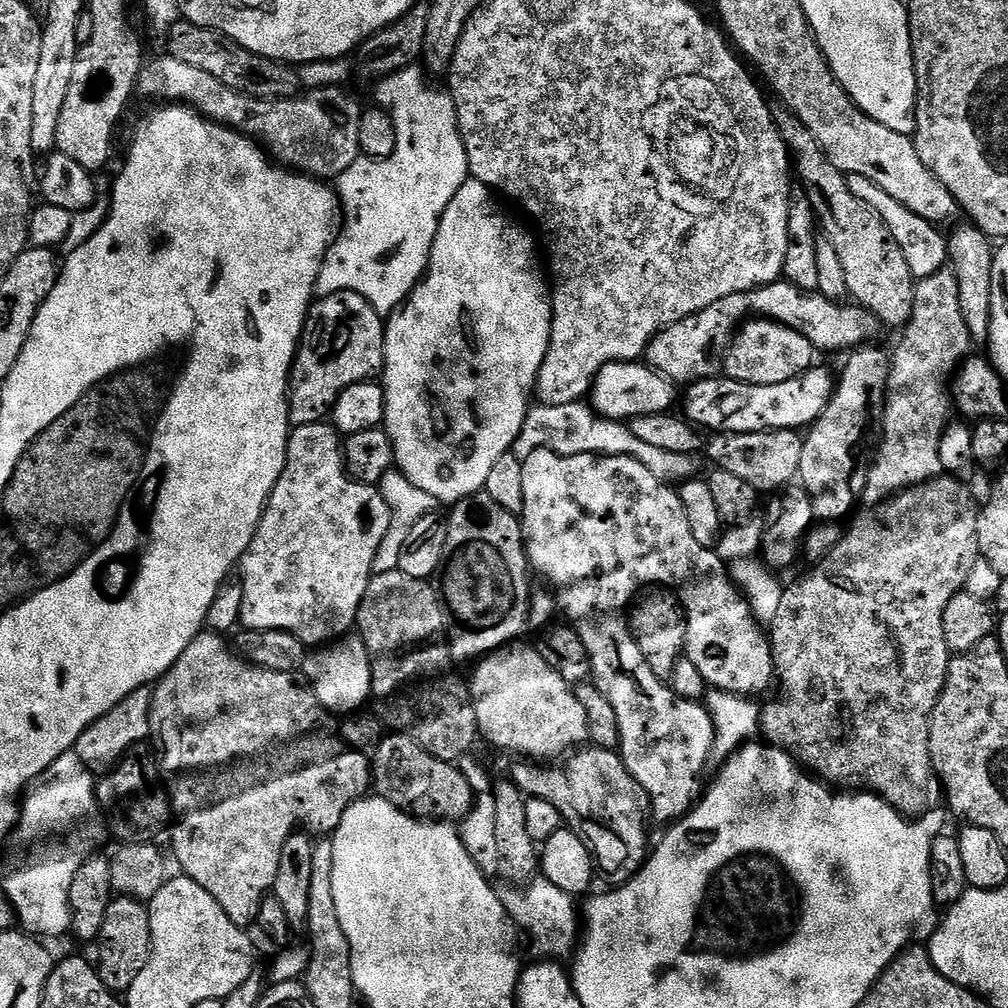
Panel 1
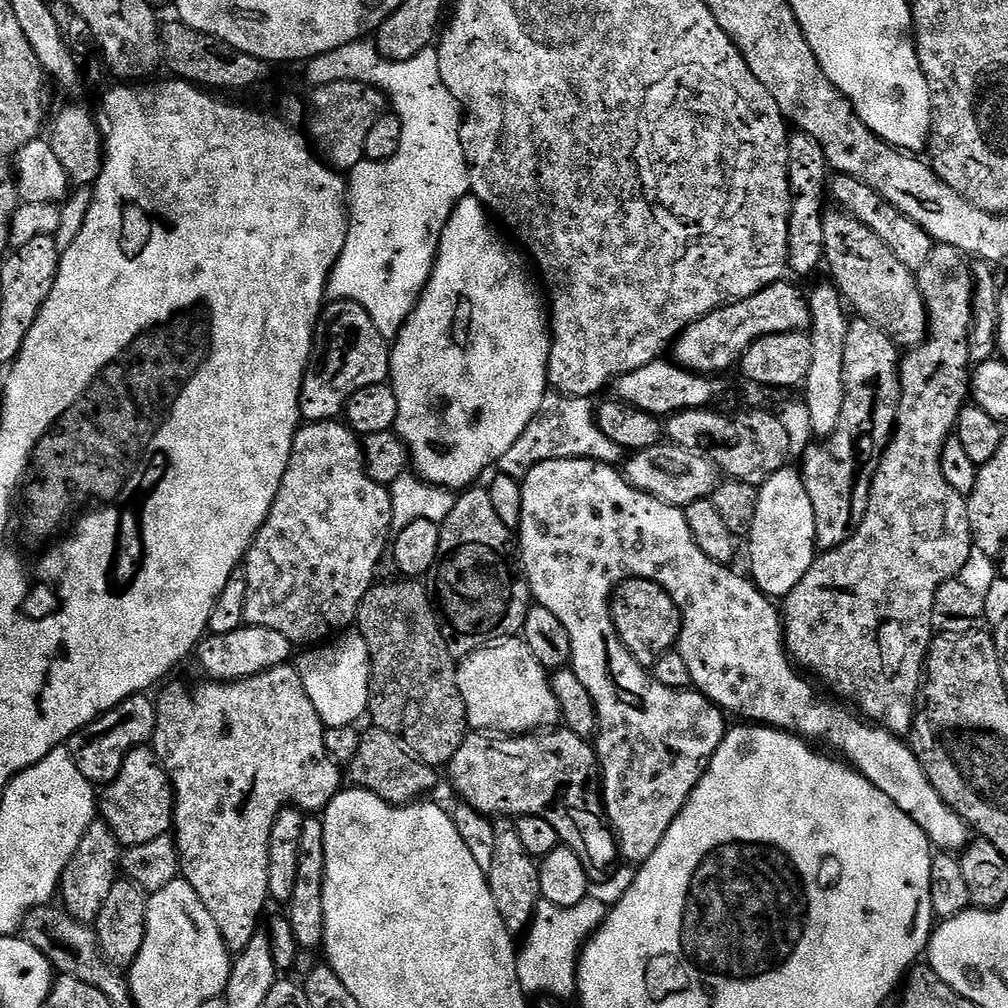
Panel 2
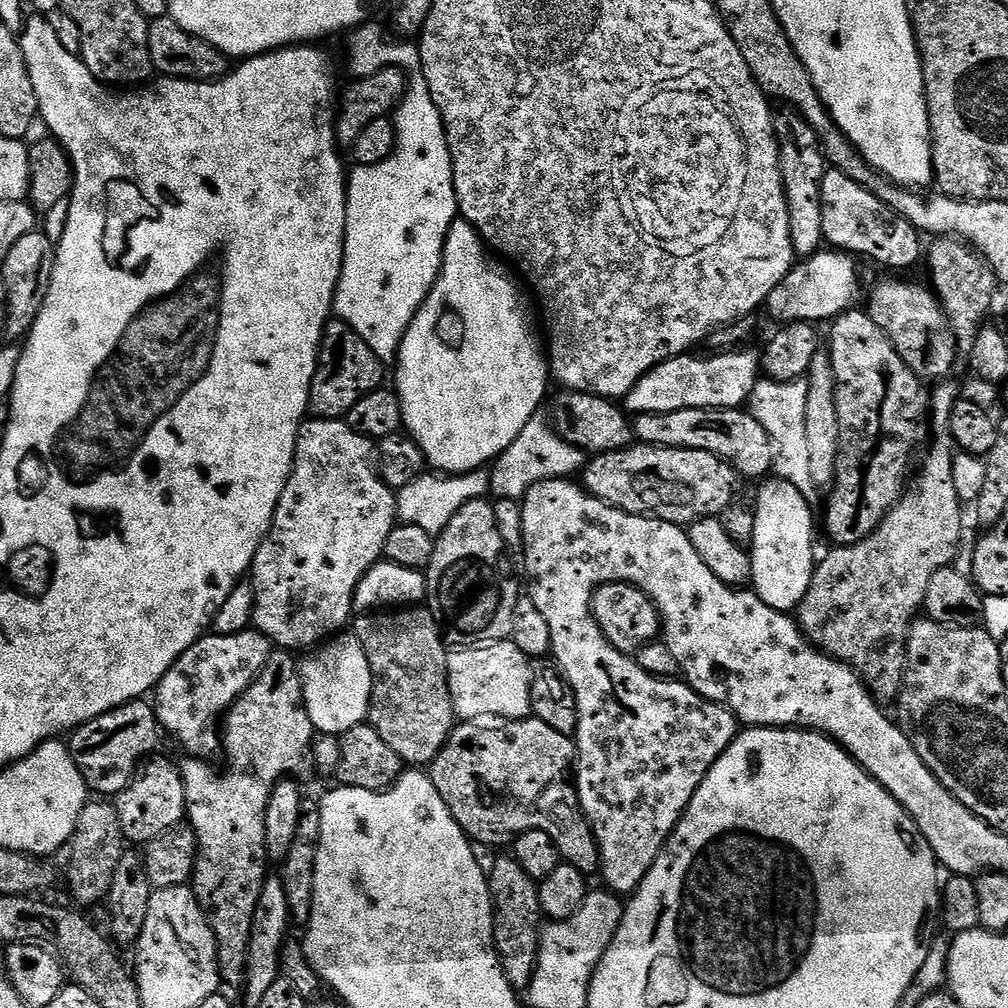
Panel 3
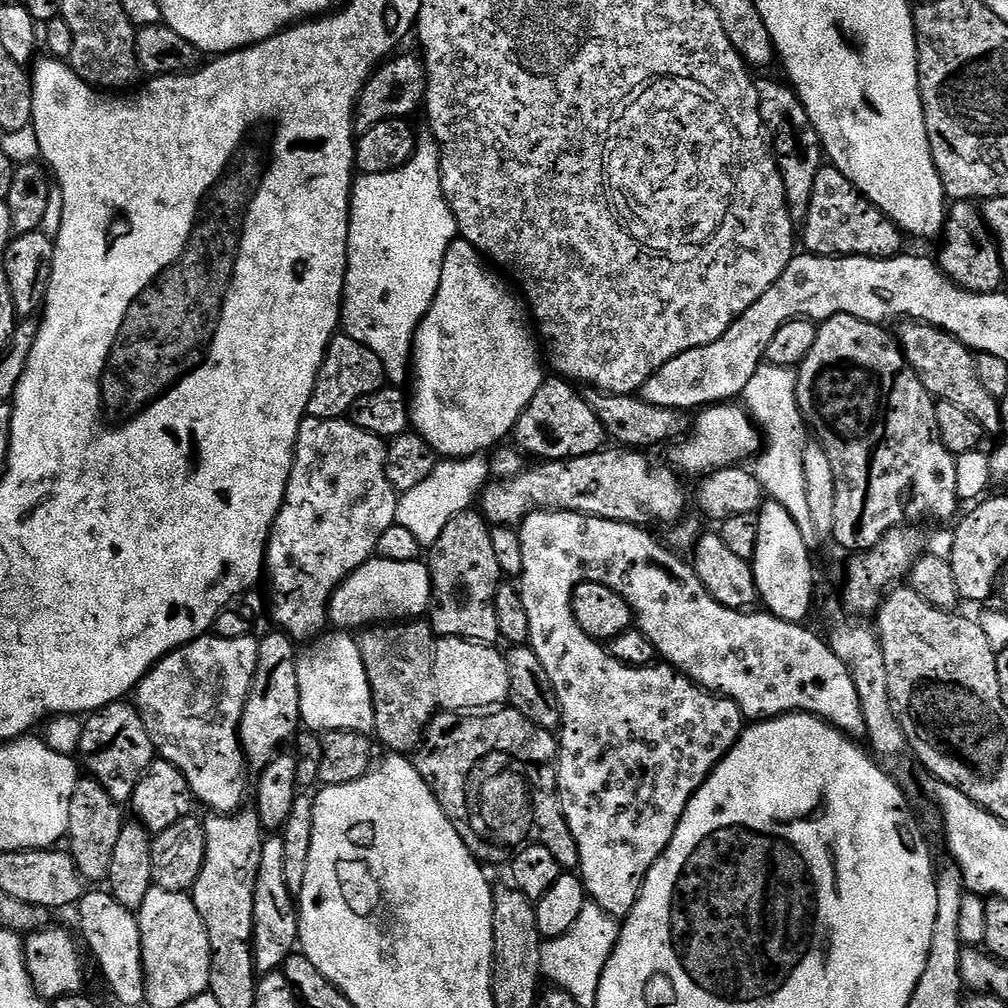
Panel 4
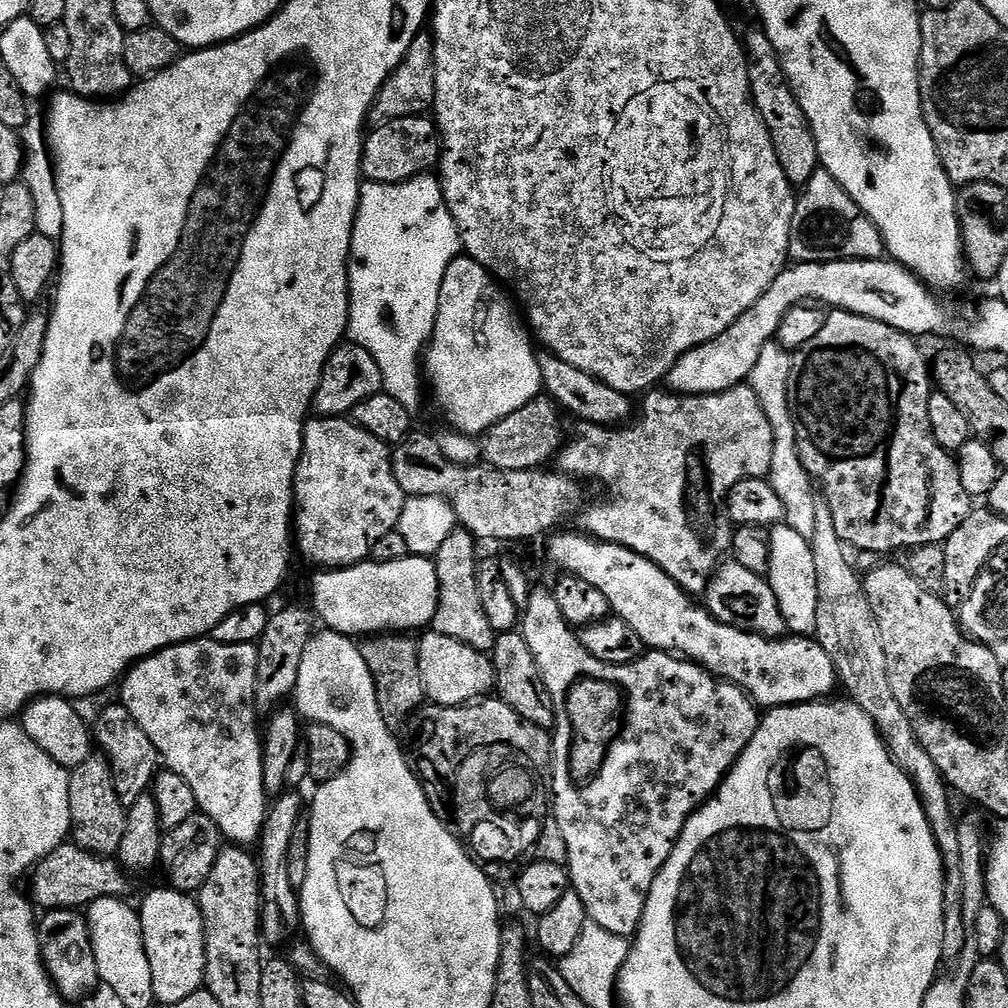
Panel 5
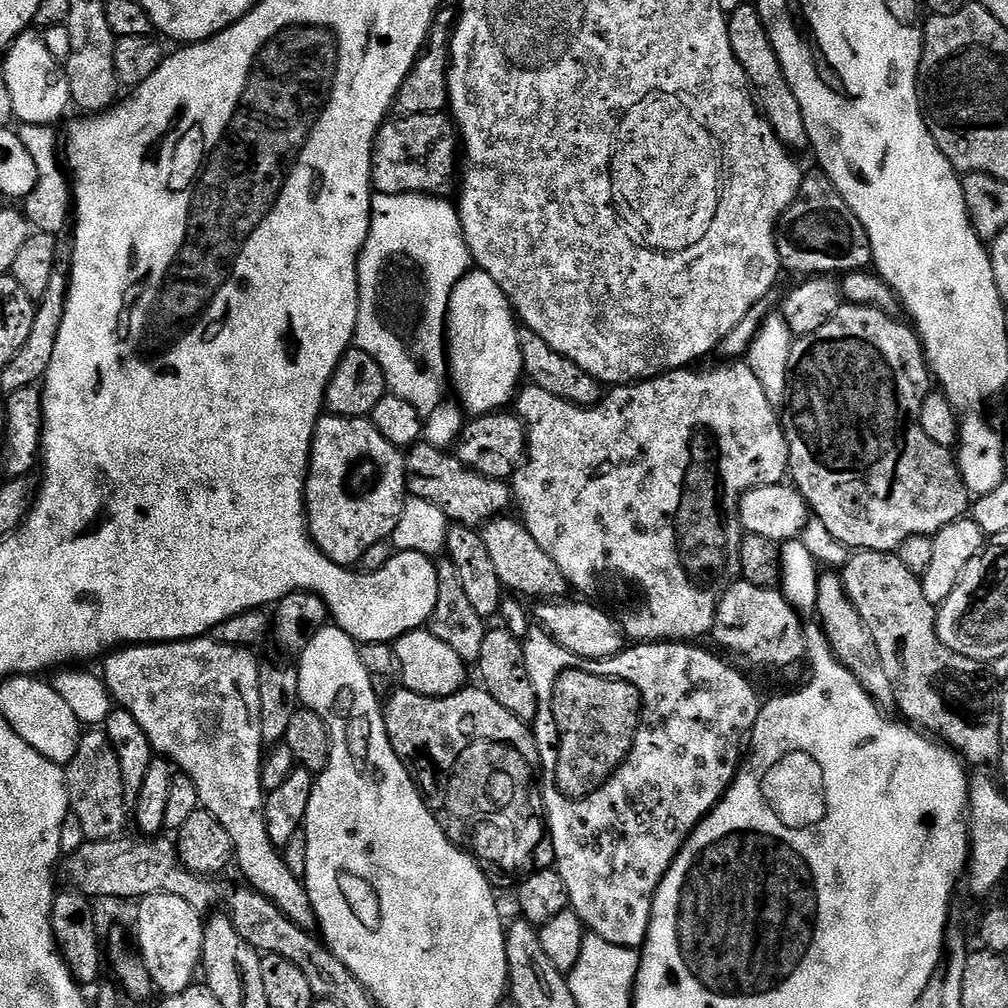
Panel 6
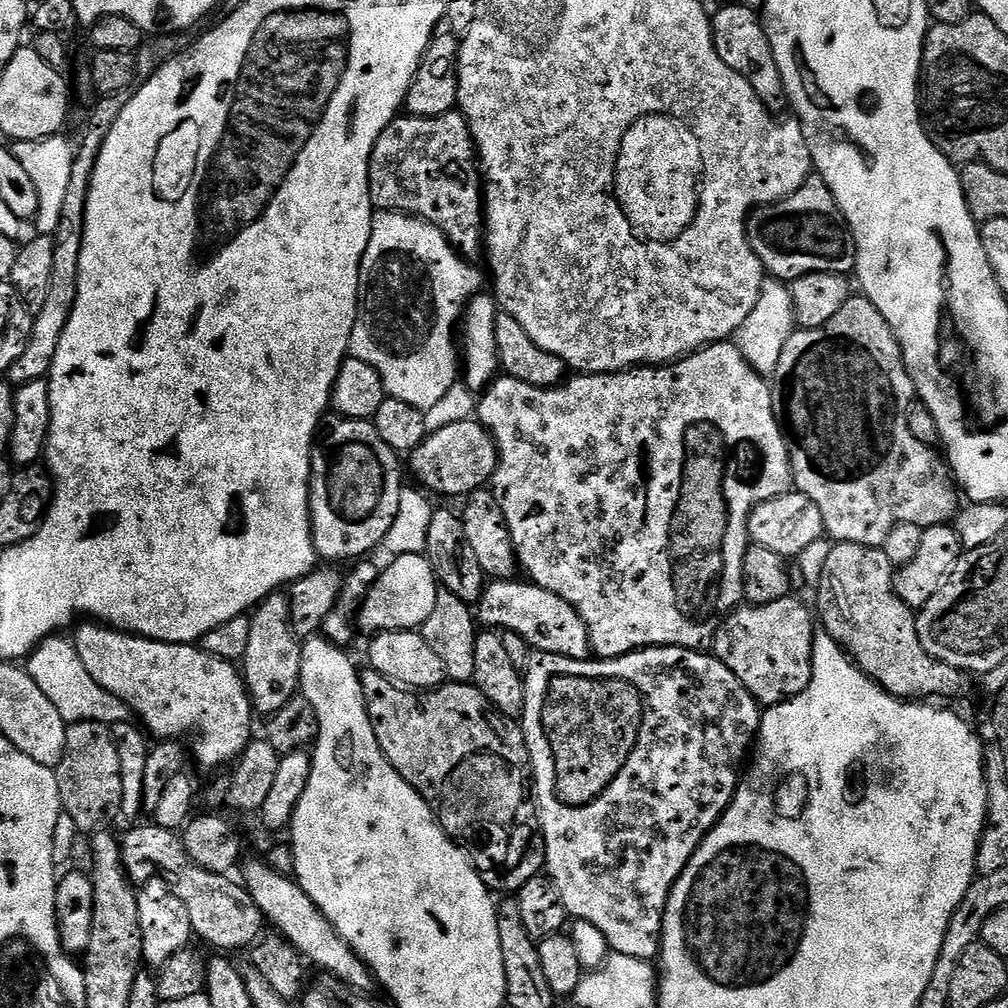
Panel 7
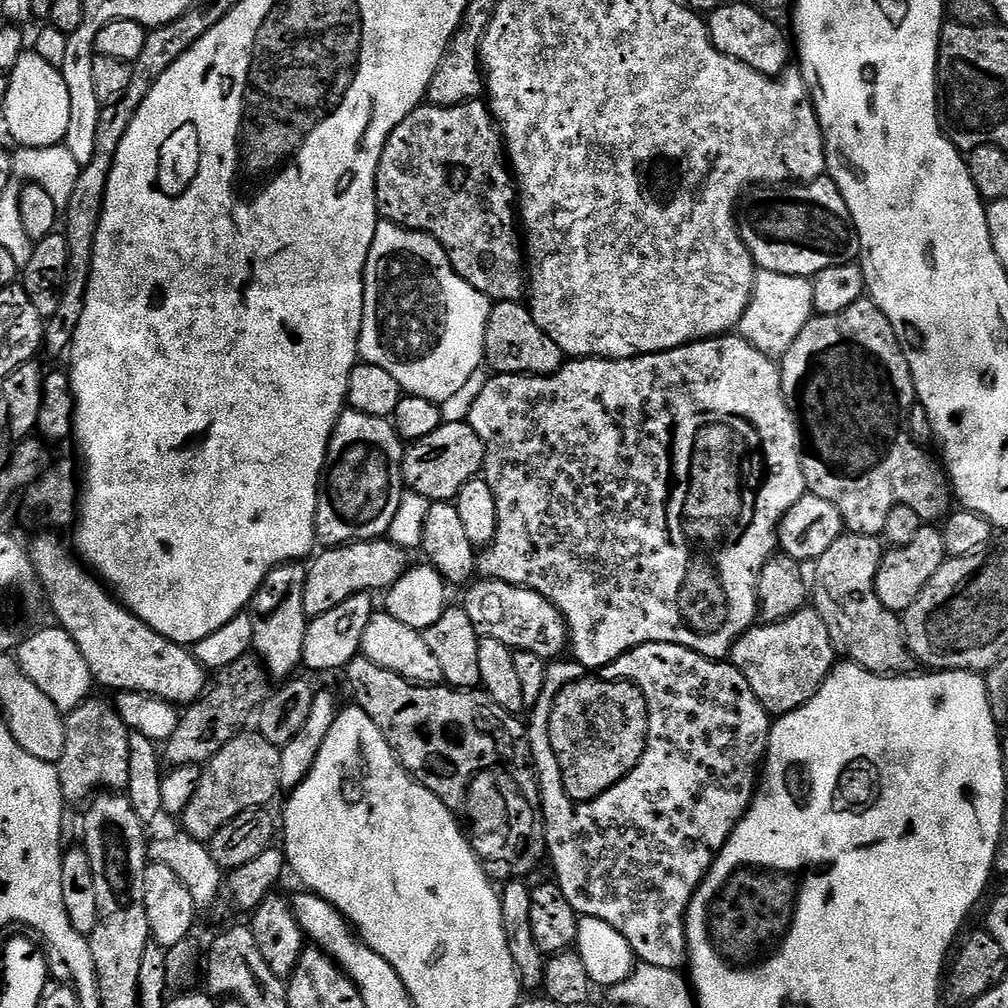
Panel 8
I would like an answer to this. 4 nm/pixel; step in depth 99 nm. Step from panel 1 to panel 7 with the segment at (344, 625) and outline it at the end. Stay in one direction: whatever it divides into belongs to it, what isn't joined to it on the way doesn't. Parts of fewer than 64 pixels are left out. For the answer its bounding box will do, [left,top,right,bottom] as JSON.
[312,418,406,562]

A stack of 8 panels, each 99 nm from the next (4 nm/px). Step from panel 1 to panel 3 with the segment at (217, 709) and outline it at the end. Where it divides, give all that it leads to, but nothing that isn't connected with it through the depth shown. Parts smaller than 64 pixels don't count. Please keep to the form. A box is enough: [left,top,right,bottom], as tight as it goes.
[178,650,314,985]

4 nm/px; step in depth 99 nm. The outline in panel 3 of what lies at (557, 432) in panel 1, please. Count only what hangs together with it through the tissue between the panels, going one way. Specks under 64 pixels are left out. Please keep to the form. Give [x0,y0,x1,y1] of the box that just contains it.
[489,411,587,501]

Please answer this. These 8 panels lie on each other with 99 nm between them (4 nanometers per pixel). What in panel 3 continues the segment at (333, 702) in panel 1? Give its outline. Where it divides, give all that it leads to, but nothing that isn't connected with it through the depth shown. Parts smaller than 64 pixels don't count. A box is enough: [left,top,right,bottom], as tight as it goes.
[299,634,372,734]

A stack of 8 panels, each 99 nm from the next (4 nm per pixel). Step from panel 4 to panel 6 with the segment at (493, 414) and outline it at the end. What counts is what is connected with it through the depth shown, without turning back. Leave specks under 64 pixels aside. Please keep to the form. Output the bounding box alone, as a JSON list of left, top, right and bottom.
[446,271,524,416]

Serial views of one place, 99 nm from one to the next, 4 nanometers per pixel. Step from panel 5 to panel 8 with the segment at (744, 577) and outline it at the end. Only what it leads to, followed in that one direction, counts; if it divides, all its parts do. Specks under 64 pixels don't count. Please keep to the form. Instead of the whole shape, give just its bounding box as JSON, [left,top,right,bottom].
[730,606,837,718]

